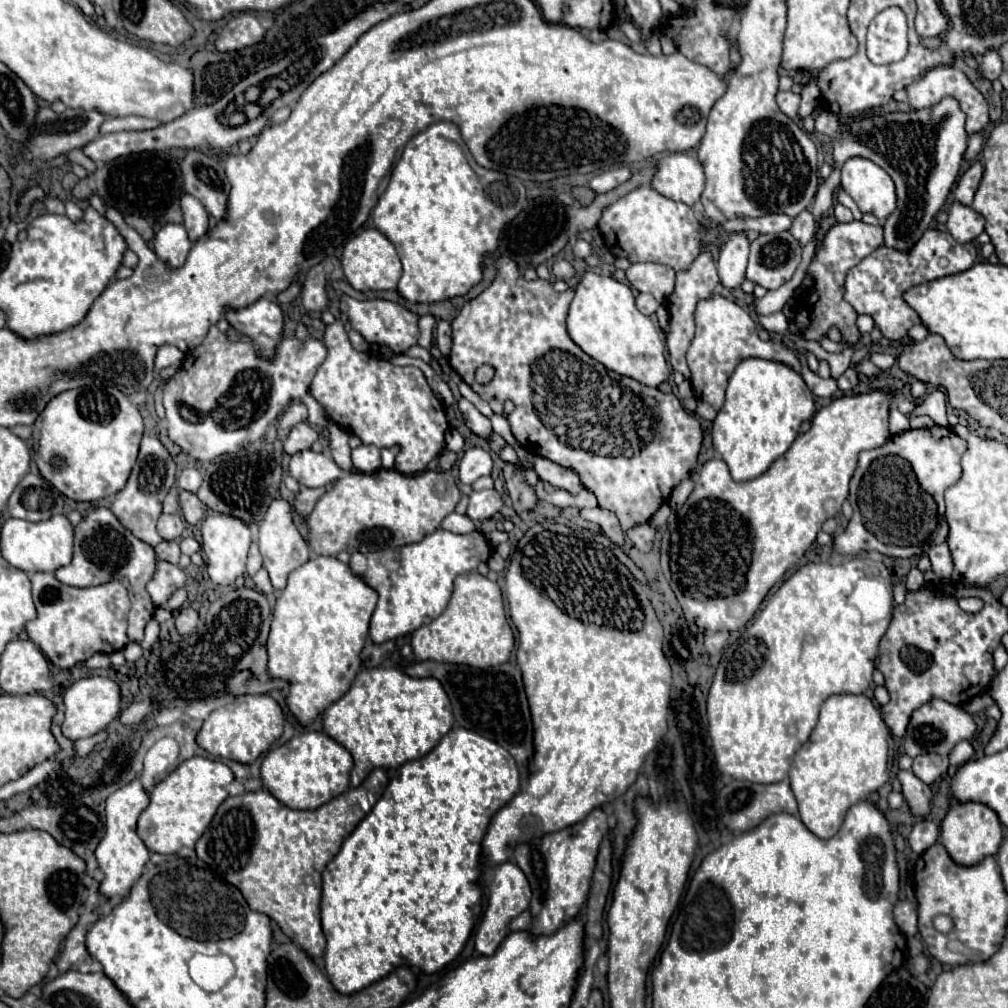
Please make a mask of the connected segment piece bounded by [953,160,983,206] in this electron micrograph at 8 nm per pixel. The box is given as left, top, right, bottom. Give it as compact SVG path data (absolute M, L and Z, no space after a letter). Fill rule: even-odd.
M975 160L975 162L963 172L963 176L959 178L959 182L957 182L955 190L953 190L955 200L969 206L969 204L973 202L973 196L975 196L977 188L979 188L981 176L983 176L983 164L981 164L979 160Z

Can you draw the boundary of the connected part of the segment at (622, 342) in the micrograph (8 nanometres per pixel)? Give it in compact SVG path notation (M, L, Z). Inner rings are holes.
M591 270L583 272L569 306L567 334L585 354L617 374L631 376L647 386L659 386L669 378L663 342L653 322L635 308L631 288L613 276L593 274Z

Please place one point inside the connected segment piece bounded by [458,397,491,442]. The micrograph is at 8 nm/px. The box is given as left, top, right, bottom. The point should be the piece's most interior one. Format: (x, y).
(477, 423)

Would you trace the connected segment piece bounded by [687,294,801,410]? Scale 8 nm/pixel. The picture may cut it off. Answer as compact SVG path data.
M711 294L709 298L697 302L695 324L697 324L695 336L693 336L691 346L687 350L687 364L691 370L691 386L693 386L695 398L711 404L715 410L721 410L721 406L725 402L727 380L733 374L735 366L743 358L755 356L755 358L777 360L777 362L789 364L797 372L801 370L801 364L791 350L785 350L783 344L763 342L757 336L757 326L751 320L751 316L741 306L737 306L735 302L727 300L721 294Z

